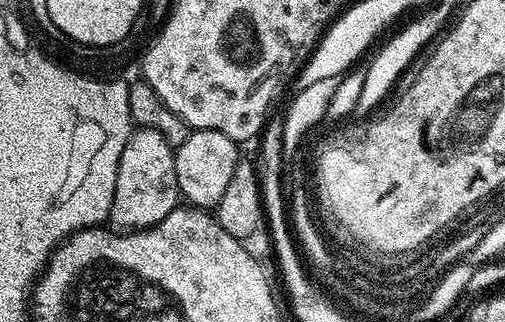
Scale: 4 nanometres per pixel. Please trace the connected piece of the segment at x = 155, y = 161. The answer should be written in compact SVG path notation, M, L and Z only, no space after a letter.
M138 128L131 133L128 144L124 144L124 152L120 152L120 168L116 168L116 192L109 217L119 231L147 230L149 226L160 224L168 212L179 209L174 151L175 147L170 146L160 132Z

